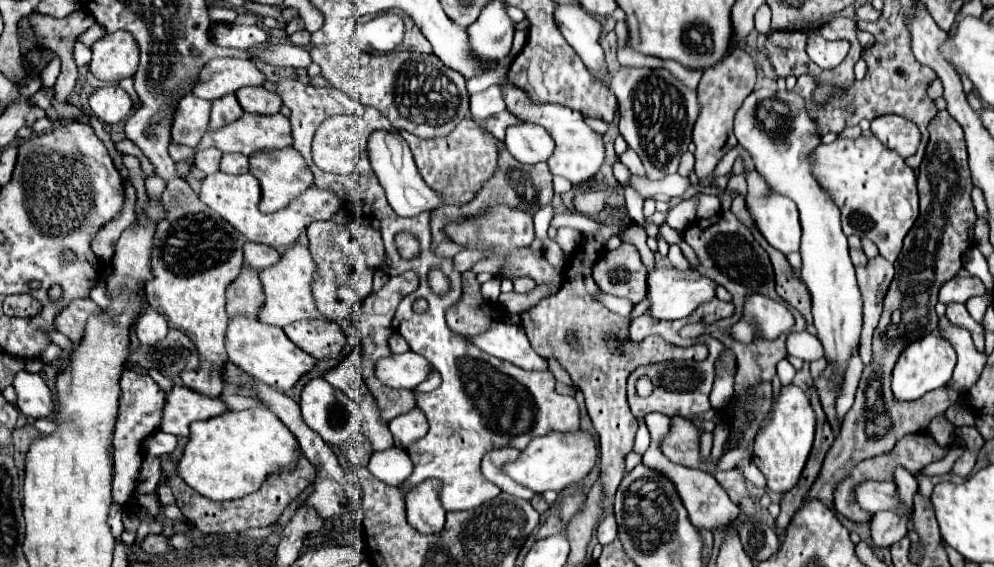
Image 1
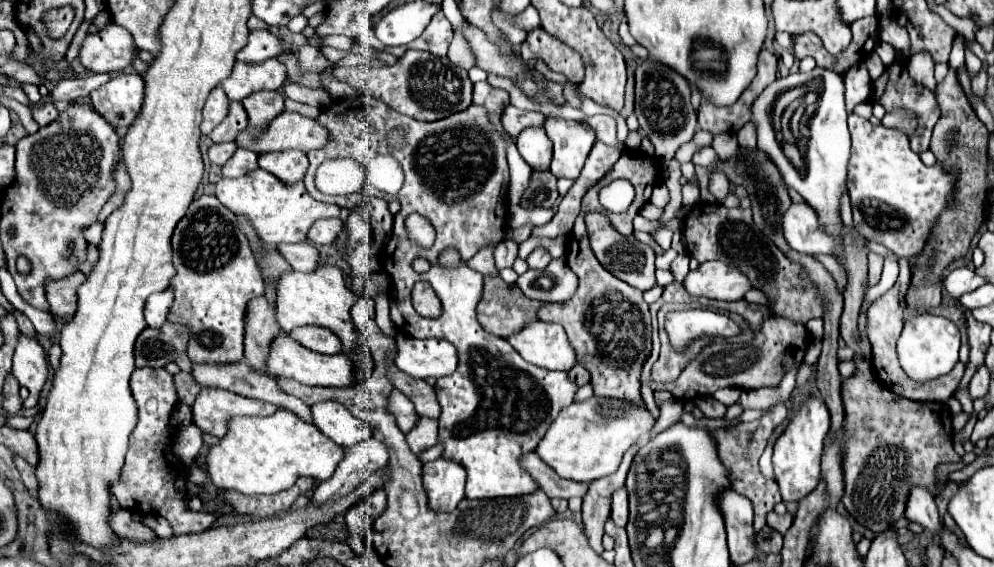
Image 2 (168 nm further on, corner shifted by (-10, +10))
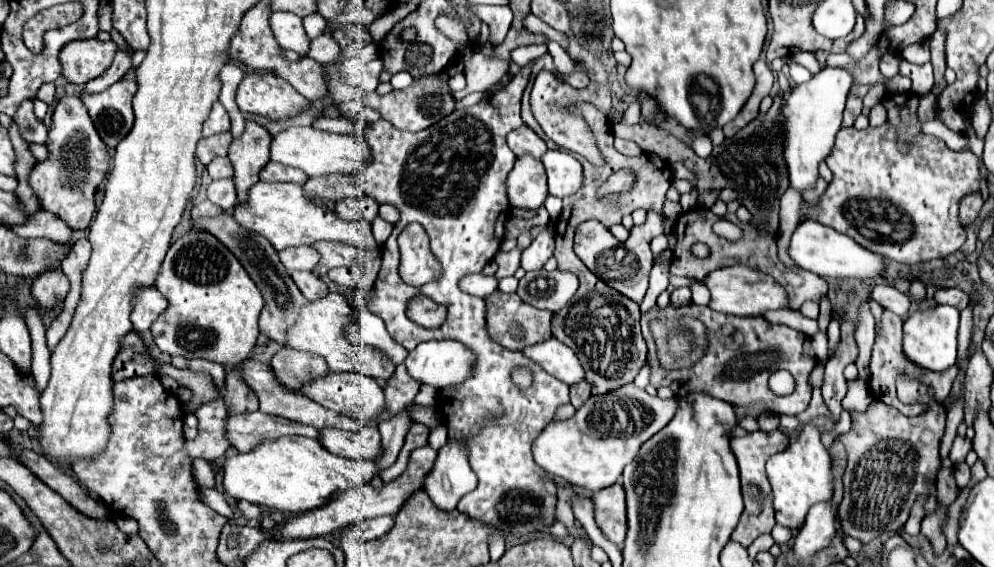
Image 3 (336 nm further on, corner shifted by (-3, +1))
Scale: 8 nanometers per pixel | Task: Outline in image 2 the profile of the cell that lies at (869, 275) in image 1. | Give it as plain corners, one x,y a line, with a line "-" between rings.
900,260
900,276
896,280
896,284
886,292
882,294
870,308
868,308
868,338
870,338
870,344
872,344
872,368
876,370
876,378
882,386
886,386
888,390
908,398
908,400
916,400
916,402
924,402
924,400
930,400
930,402
946,402
954,390
958,388
962,376
964,376
964,364
958,362
954,366
952,372
943,375
935,380
929,382
914,382
912,378
908,378
902,370
902,366
898,364
898,358
896,358
896,340
898,340
898,334
902,332
902,326
904,326
904,310
906,310
906,292
908,292
908,286
910,286
910,266
908,266
908,260

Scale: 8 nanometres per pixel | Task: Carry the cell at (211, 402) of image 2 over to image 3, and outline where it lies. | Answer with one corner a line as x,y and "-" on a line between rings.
261,411
227,415
225,419
225,437
237,451
251,451
257,443
265,439
277,439
283,435
305,435
313,439
319,437
317,429
311,425
301,425
297,421
267,415

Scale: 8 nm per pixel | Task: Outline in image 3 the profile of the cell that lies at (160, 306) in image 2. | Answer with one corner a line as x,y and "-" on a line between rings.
151,287
151,289
137,291
137,299
133,301
133,313
131,313
135,331
139,333
149,331
149,327
155,323
161,311
165,311
165,307
167,307
167,301
161,297
157,289

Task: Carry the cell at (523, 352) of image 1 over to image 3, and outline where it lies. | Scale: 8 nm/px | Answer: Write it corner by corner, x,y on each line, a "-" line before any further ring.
555,337
535,343
523,349
523,355
541,365
549,375
557,377
559,381
573,385
585,377
585,371
577,359
577,355
565,343
557,341

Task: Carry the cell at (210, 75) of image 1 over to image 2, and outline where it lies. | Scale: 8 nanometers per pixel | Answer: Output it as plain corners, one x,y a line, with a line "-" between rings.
268,58
260,64
236,62
230,78
222,82
222,88
230,100
242,102
242,98
260,90
280,90
286,78
286,66
278,58

